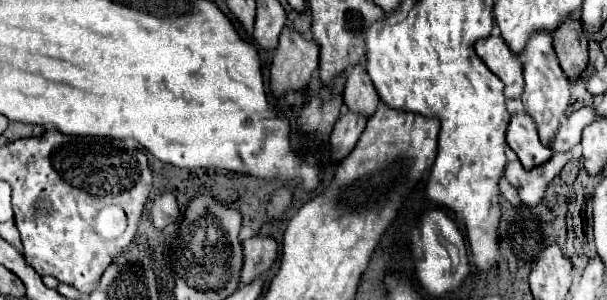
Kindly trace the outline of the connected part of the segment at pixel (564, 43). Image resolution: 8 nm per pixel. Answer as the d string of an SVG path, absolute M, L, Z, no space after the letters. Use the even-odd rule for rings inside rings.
M566 18L558 30L552 32L552 38L562 70L570 80L578 78L588 64L588 40L580 18Z

